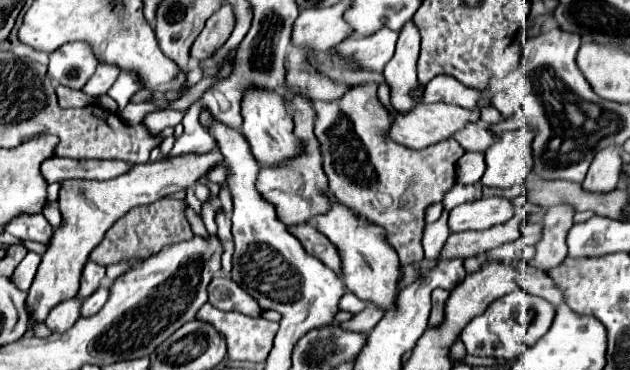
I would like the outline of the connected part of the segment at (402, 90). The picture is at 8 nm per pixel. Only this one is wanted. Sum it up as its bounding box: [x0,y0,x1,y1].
[382,19,420,113]

